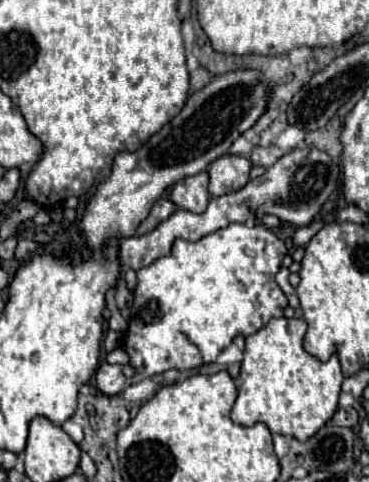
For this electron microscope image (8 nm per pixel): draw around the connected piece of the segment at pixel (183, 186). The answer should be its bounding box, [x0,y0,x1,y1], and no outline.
[170,171,210,213]

